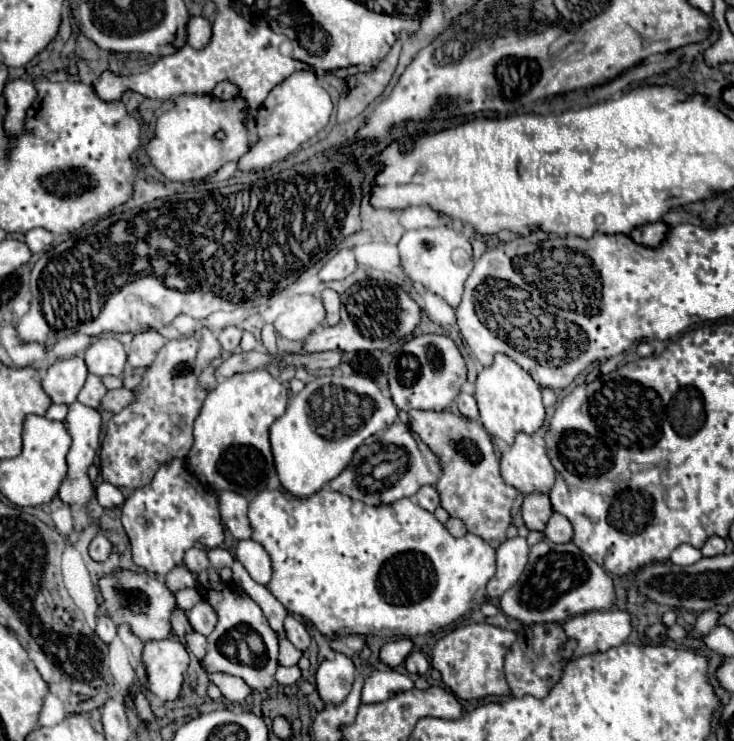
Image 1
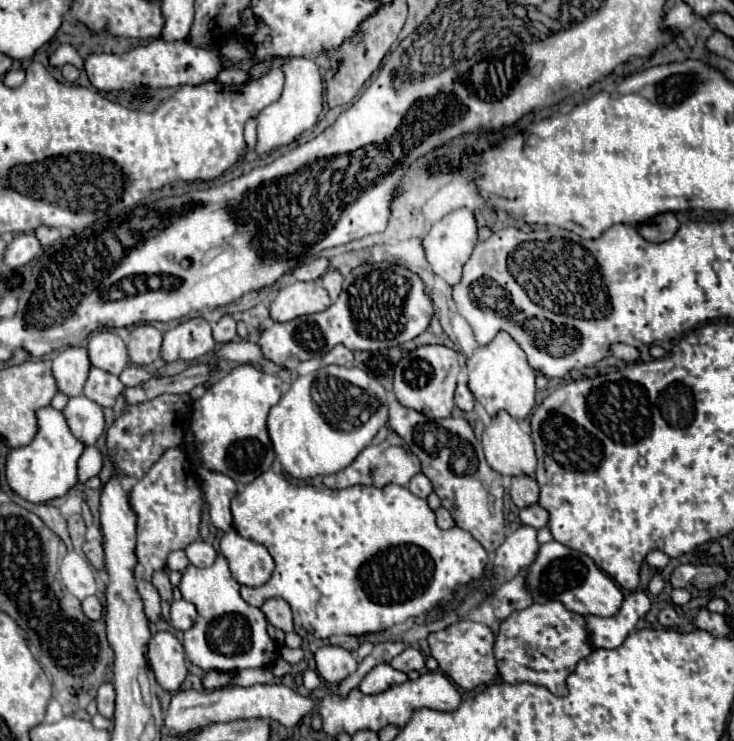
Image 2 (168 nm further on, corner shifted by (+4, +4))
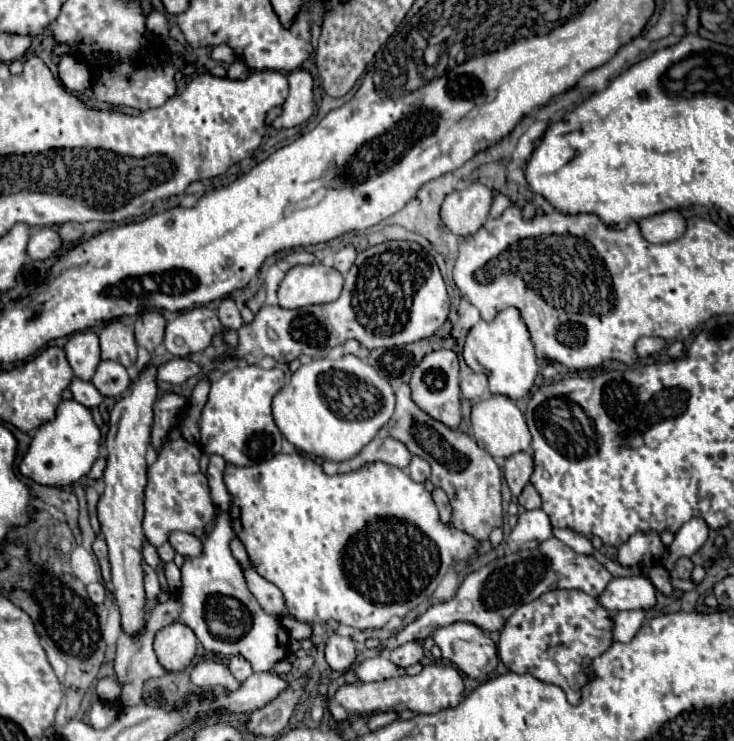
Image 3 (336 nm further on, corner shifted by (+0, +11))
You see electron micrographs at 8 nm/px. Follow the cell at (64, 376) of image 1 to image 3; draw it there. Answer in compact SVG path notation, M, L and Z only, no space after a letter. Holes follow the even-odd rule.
M76 332L64 346L64 352L74 376L88 382L100 364L98 336L94 332Z

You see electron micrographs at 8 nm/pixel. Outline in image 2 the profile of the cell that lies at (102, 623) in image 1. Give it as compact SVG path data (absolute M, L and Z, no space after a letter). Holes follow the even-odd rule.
M88 597L82 601L82 609L90 619L100 619L102 617L102 603L98 601L98 597Z

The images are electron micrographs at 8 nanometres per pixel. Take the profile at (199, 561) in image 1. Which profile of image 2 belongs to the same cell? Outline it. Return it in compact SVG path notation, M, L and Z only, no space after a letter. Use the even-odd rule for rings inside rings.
M172 551L172 553L168 555L168 559L166 559L166 567L168 567L170 571L184 571L188 565L190 565L190 561L186 559L184 551Z

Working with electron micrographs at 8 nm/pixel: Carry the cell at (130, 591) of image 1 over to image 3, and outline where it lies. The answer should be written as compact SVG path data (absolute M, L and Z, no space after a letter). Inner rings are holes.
M144 564L144 586L146 586L146 598L148 600L156 600L160 594L160 584L158 584L158 574Z

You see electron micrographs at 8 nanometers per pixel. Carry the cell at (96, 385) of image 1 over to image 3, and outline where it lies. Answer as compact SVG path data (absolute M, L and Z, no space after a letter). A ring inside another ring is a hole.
M106 360L98 366L98 370L90 382L96 386L96 390L102 396L110 396L110 398L122 396L124 392L128 392L130 384L132 384L126 368L122 364L110 362L110 360Z

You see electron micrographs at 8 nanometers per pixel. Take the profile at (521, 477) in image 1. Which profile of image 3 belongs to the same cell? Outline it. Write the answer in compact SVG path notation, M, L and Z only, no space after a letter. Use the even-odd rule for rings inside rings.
M490 396L488 400L474 404L472 430L474 430L474 438L478 446L494 458L508 458L512 454L526 452L530 450L530 444L532 444L532 436L524 422L524 416L518 410L518 406L512 400L508 400L508 396Z

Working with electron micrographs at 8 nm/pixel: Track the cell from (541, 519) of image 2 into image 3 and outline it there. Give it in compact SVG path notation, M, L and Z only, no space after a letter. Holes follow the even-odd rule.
M528 484L528 486L524 488L524 492L518 496L518 502L520 502L520 506L526 508L526 510L542 508L542 498L540 498L540 494L536 492L536 488L534 488L532 484Z

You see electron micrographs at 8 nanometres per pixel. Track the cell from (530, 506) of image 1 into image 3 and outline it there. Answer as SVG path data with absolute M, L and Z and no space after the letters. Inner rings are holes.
M518 452L516 456L510 456L506 460L504 476L514 496L518 496L524 490L524 486L530 482L532 472L534 472L534 462L528 452Z

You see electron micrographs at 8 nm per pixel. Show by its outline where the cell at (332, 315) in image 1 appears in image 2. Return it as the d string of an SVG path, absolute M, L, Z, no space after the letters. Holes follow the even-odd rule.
M330 269L330 271L328 271L320 281L322 281L324 289L328 291L330 299L336 301L336 299L338 299L338 293L340 293L340 287L342 287L342 275L340 275L340 271Z

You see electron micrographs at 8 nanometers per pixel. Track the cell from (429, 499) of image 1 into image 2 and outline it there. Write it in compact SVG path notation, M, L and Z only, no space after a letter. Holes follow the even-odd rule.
M418 473L418 475L414 475L414 477L410 479L408 489L410 489L416 497L426 499L426 497L432 493L432 483L430 483L430 479L428 479L424 473Z

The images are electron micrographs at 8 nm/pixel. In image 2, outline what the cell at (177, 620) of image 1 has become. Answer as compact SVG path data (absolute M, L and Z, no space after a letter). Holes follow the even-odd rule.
M156 571L156 575L152 575L152 585L158 589L164 601L172 601L172 585L166 571Z

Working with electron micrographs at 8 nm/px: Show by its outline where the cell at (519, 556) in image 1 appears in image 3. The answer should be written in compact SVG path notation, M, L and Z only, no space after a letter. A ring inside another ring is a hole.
M526 510L518 516L518 524L508 536L506 544L512 552L536 548L552 536L552 526L542 510Z

